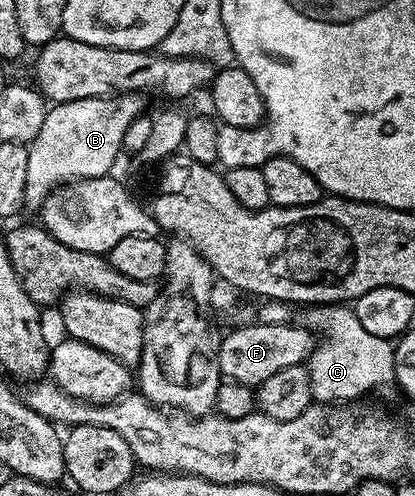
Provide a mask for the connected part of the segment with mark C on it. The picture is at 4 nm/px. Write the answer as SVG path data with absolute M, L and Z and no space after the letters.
M312 304L302 318L303 325L319 335L316 350L308 359L308 375L312 385L312 396L320 404L352 404L363 394L379 388L383 382L391 383L396 373L396 351L393 343L382 336L374 336L374 332L366 332L358 320L355 309L348 304Z

